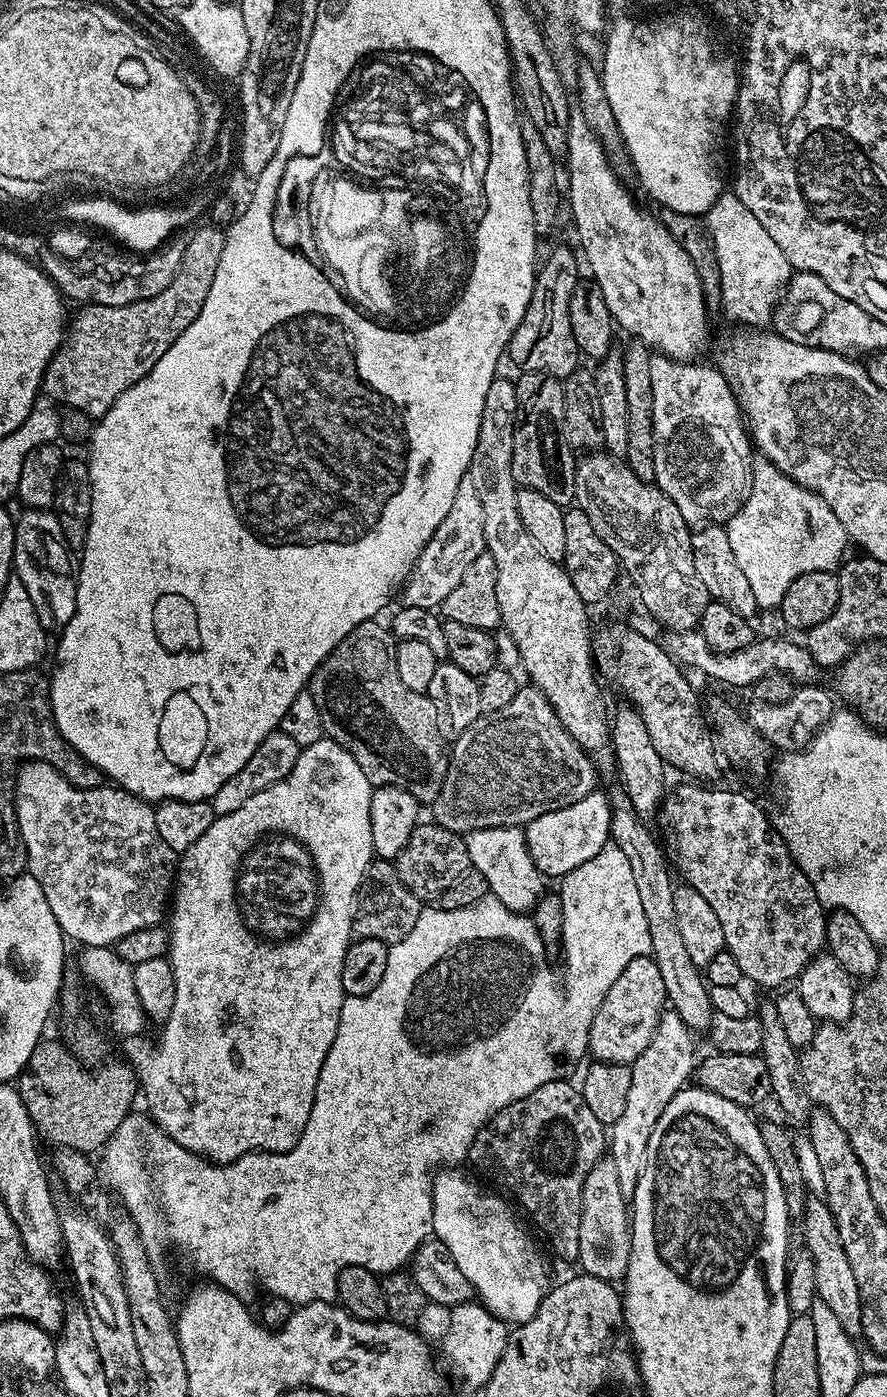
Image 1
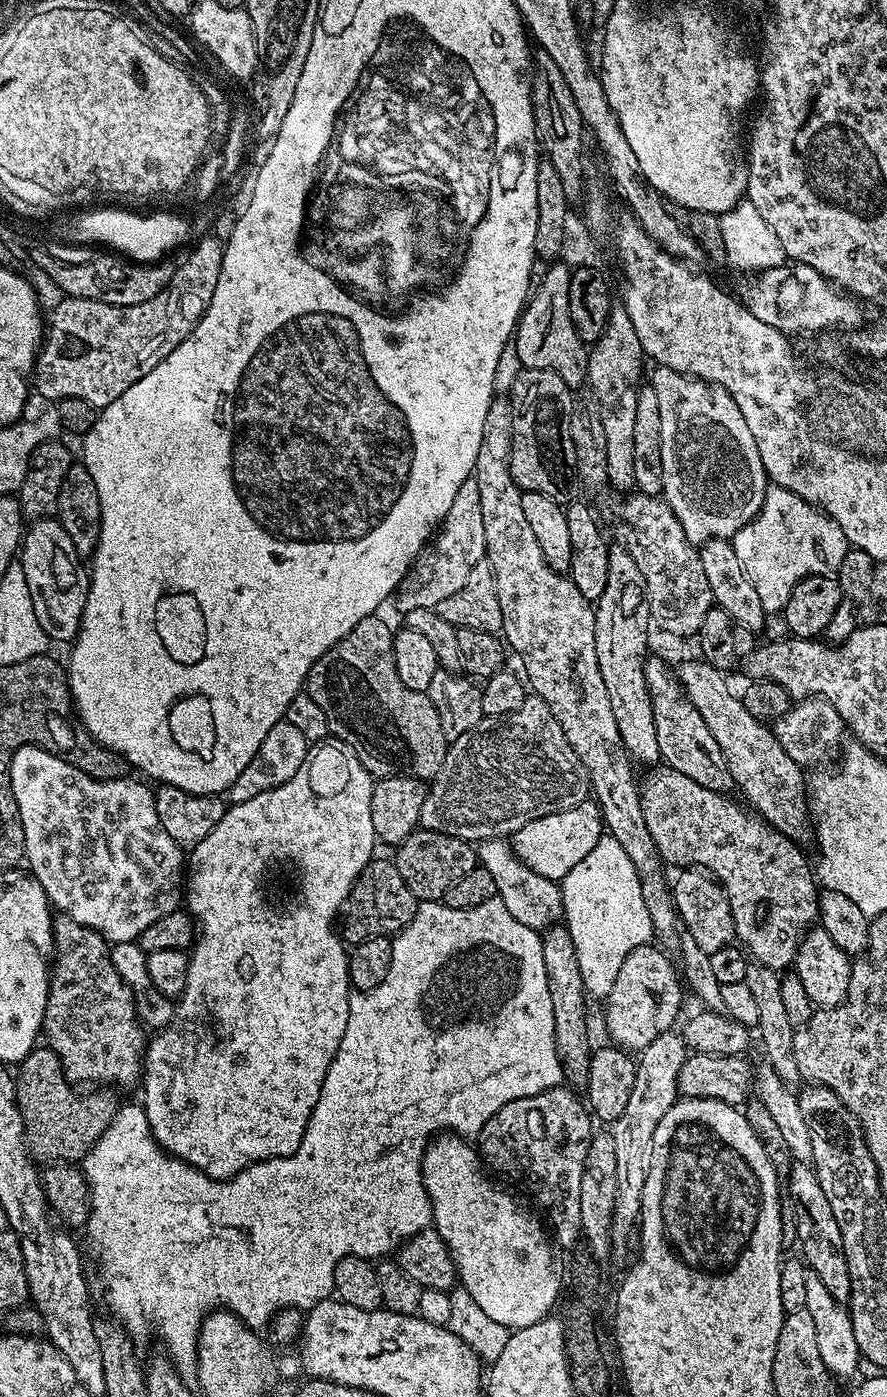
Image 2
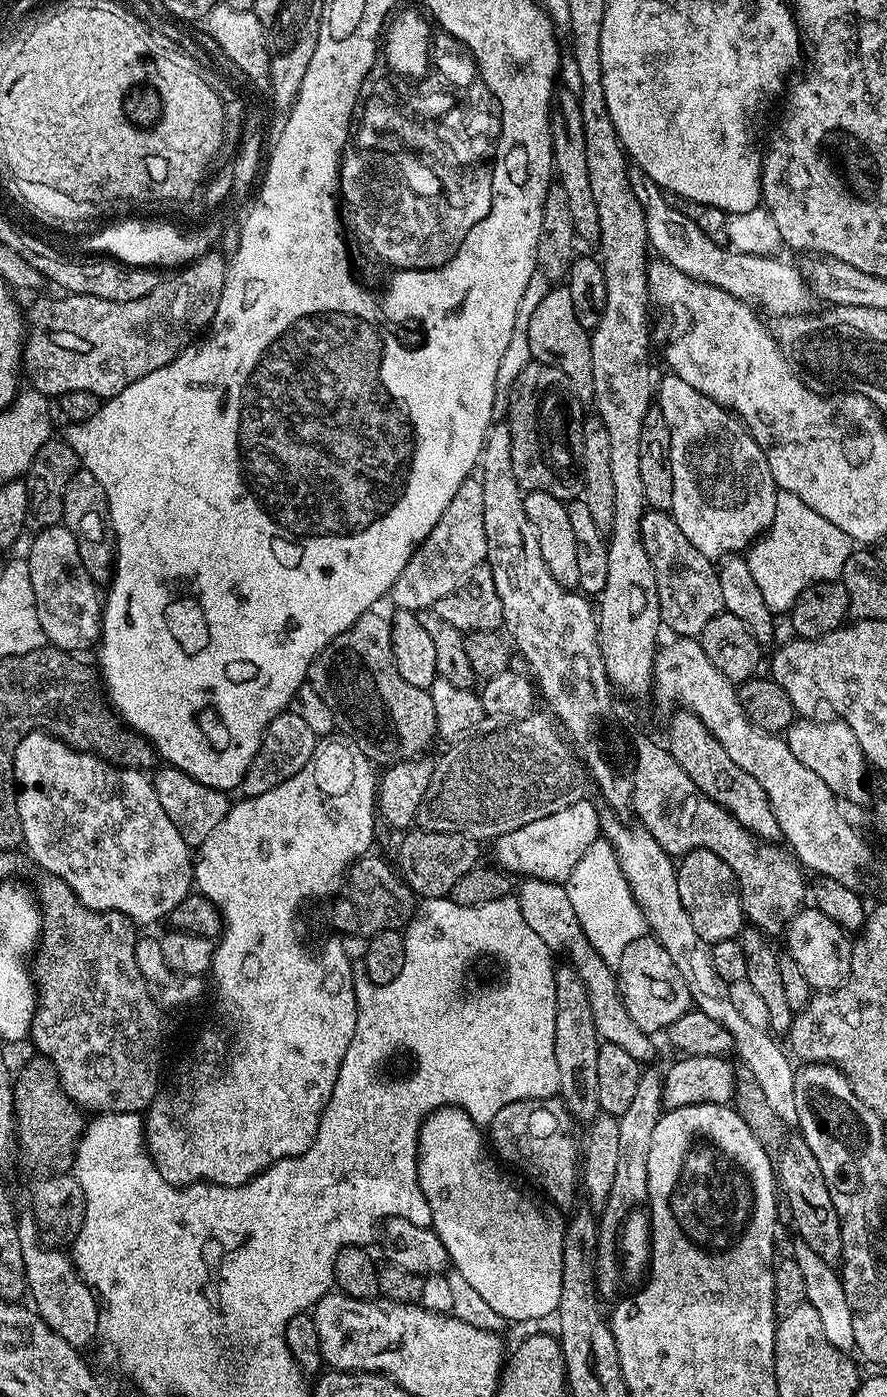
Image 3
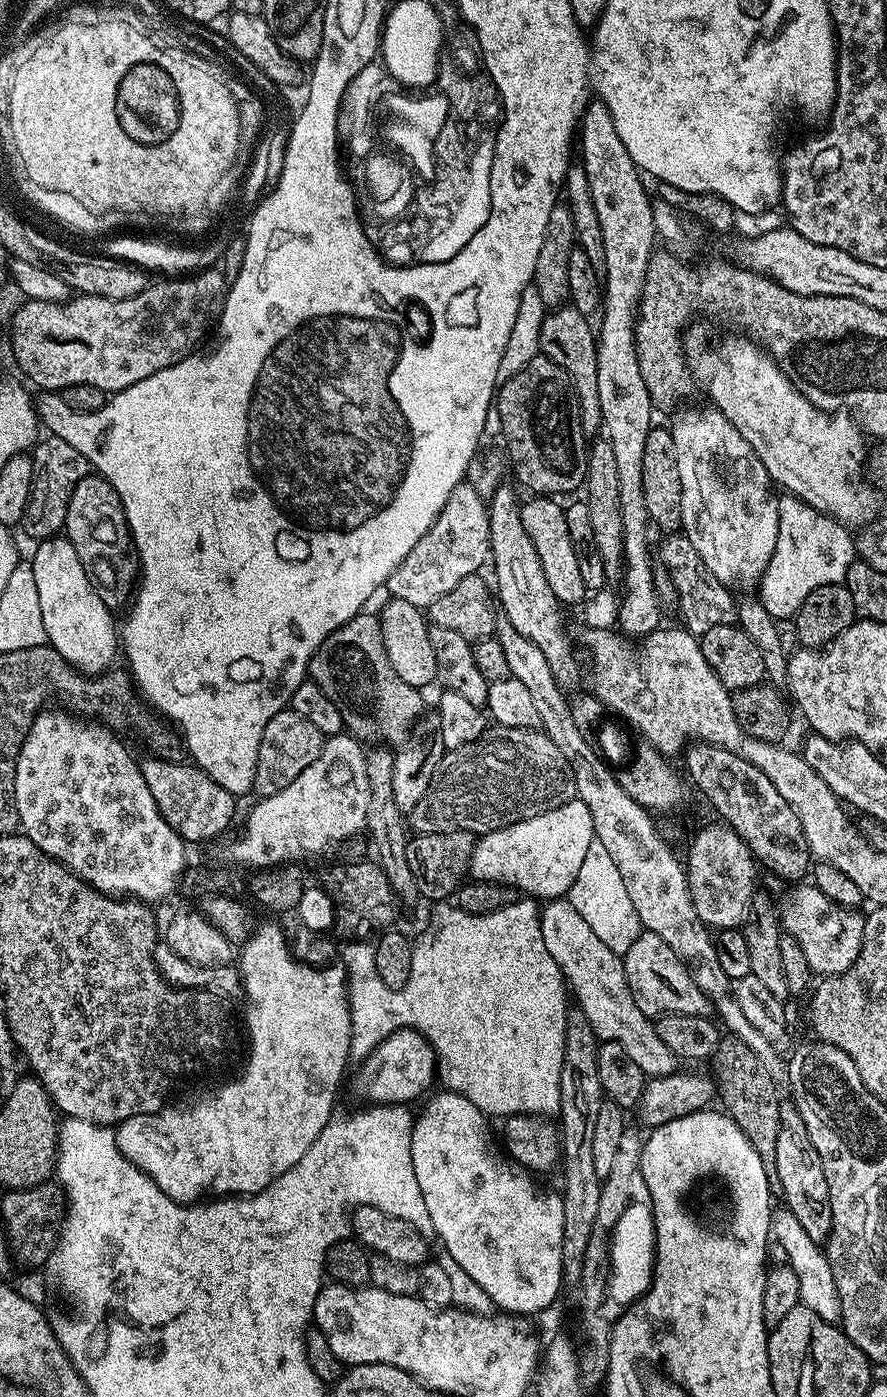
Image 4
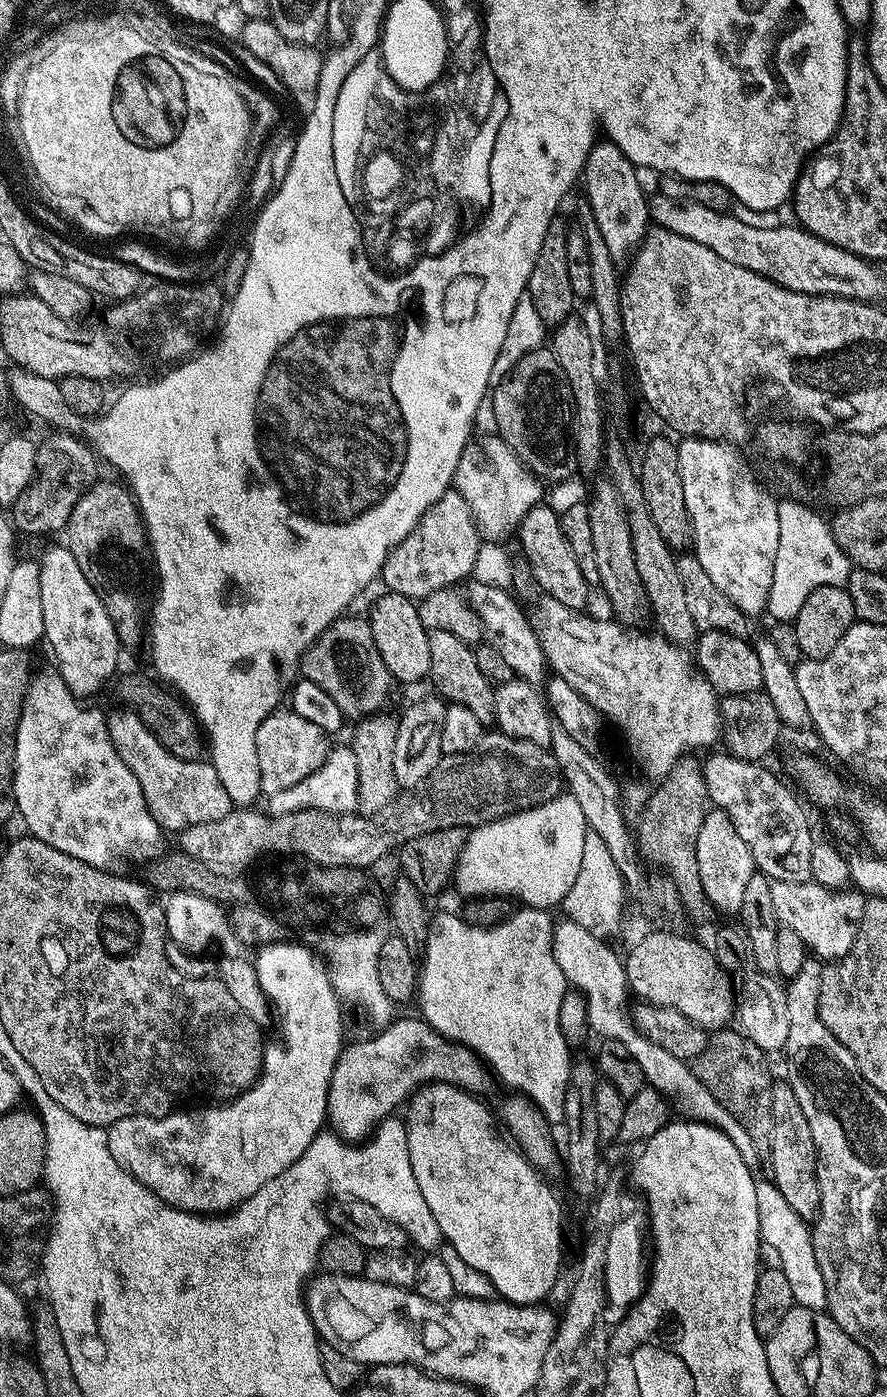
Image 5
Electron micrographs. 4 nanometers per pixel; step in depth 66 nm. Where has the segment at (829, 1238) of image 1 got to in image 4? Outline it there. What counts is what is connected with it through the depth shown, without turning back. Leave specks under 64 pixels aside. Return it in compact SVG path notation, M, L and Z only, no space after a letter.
M781 1103L780 1125L778 1126L778 1146L774 1146L774 1180L780 1183L780 1192L784 1195L787 1211L798 1218L798 1223L814 1238L814 1242L823 1245L832 1233L832 1211L830 1194L826 1186L826 1174L822 1170L822 1158L810 1142L810 1133L806 1131L806 1122L798 1114L795 1104Z

